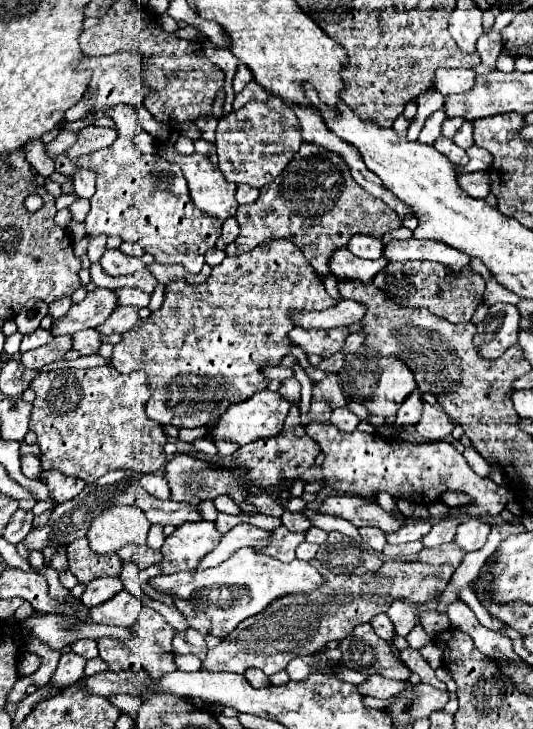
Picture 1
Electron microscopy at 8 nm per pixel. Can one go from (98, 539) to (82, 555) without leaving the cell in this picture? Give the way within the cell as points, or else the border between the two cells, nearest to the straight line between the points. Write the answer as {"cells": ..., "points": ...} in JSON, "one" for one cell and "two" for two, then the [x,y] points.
{"cells":"two","points":[[86,537],[89,540],[90,548],[95,553],[98,553],[99,555],[116,553]]}

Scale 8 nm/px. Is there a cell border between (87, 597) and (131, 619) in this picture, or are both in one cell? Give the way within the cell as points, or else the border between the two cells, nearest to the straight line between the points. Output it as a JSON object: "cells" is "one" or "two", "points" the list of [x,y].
{"cells":"two","points":[[89,608],[102,605],[124,589]]}

